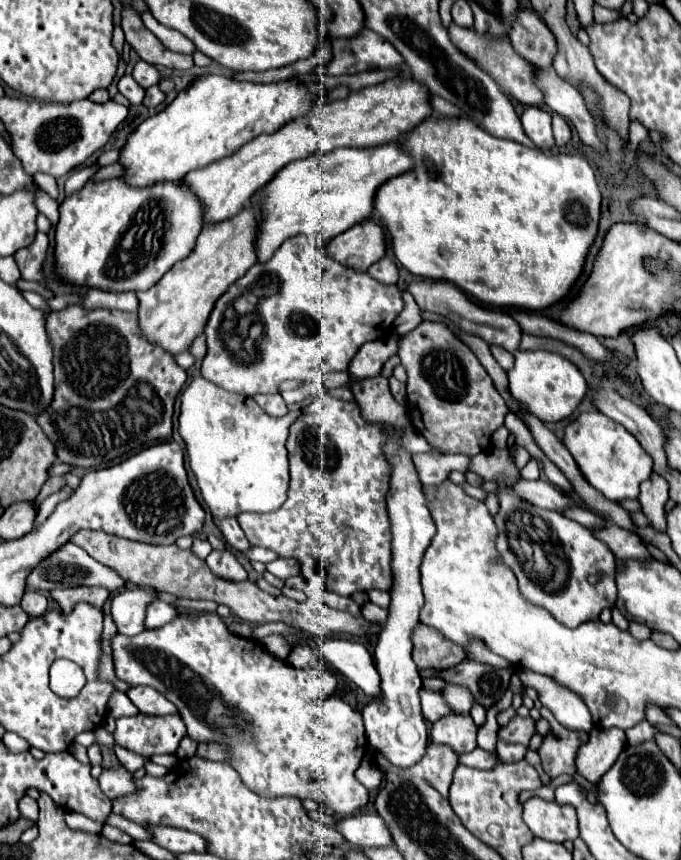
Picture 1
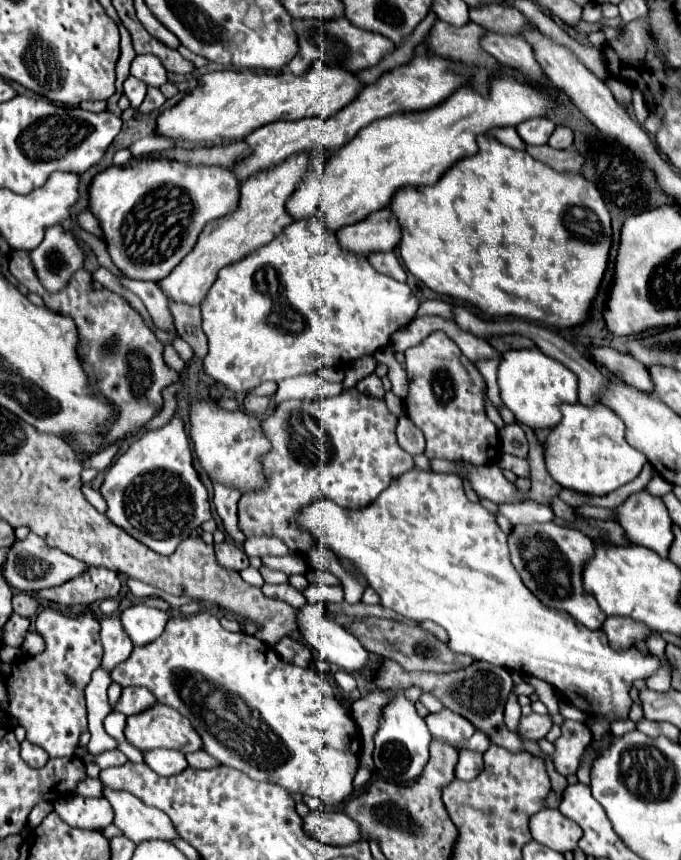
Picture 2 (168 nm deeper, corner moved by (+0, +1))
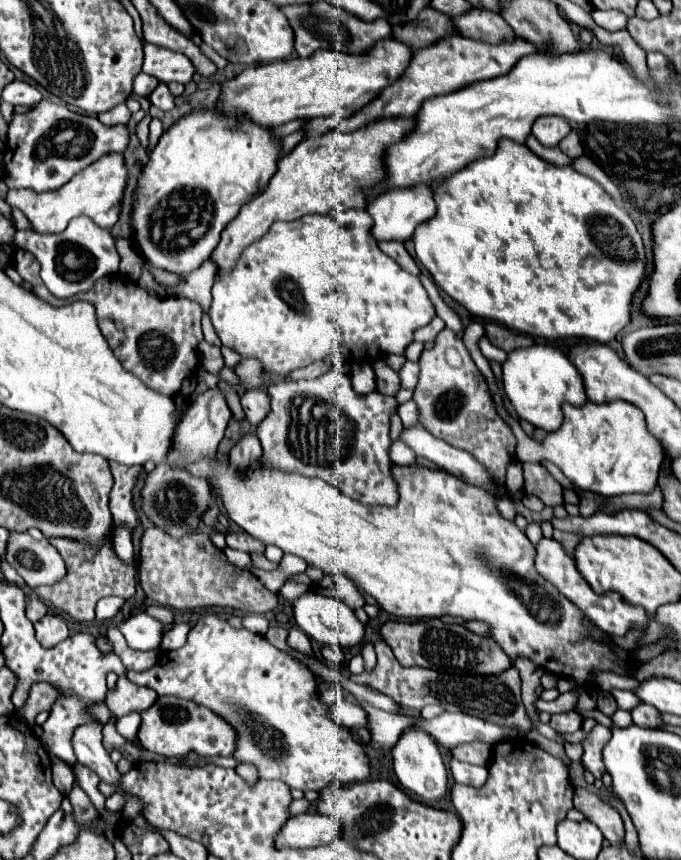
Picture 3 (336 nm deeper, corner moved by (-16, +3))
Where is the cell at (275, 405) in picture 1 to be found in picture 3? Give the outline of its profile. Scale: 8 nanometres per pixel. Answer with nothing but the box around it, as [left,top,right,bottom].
[240,390,268,424]

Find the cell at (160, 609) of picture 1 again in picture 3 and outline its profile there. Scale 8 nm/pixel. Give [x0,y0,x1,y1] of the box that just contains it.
[118,610,164,651]

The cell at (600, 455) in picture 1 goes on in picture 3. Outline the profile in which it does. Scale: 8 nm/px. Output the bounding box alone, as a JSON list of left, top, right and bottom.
[496,400,662,498]

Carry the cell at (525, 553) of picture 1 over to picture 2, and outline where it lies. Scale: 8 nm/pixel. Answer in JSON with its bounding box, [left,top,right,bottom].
[508,522,606,630]

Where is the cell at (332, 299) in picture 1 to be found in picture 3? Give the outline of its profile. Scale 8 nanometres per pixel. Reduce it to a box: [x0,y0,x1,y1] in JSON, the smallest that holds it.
[210,210,436,376]

